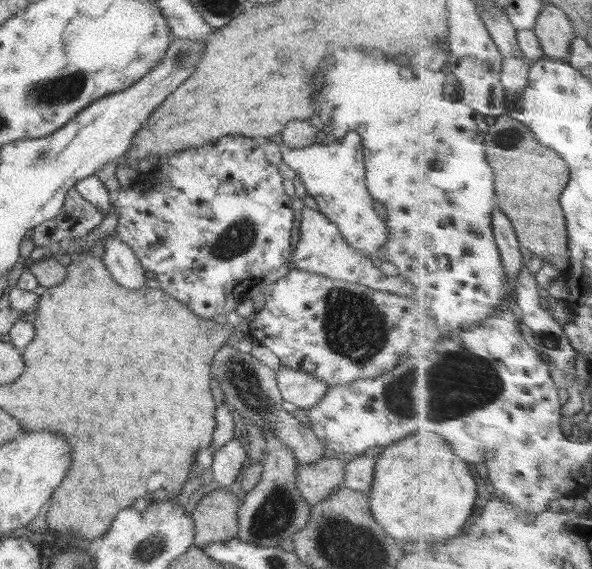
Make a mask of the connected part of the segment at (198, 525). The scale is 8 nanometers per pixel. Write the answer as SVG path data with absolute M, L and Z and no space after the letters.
M227 488L202 496L190 513L194 522L194 545L204 548L212 542L228 542L238 536L239 500Z

